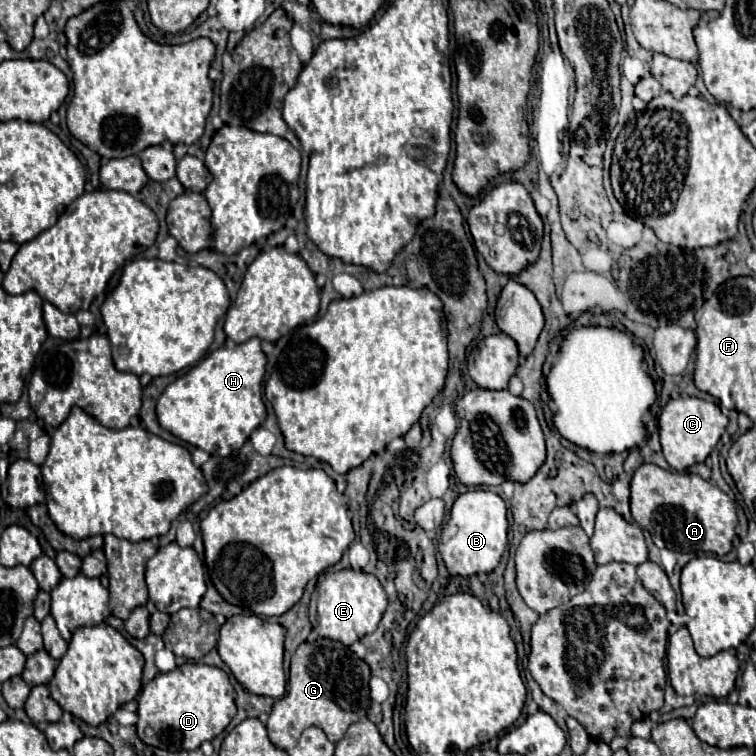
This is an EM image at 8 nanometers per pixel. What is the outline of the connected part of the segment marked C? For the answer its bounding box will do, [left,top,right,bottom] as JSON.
[658,396,728,472]

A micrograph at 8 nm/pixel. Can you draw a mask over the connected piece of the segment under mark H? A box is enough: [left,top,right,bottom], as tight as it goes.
[156,338,266,456]

